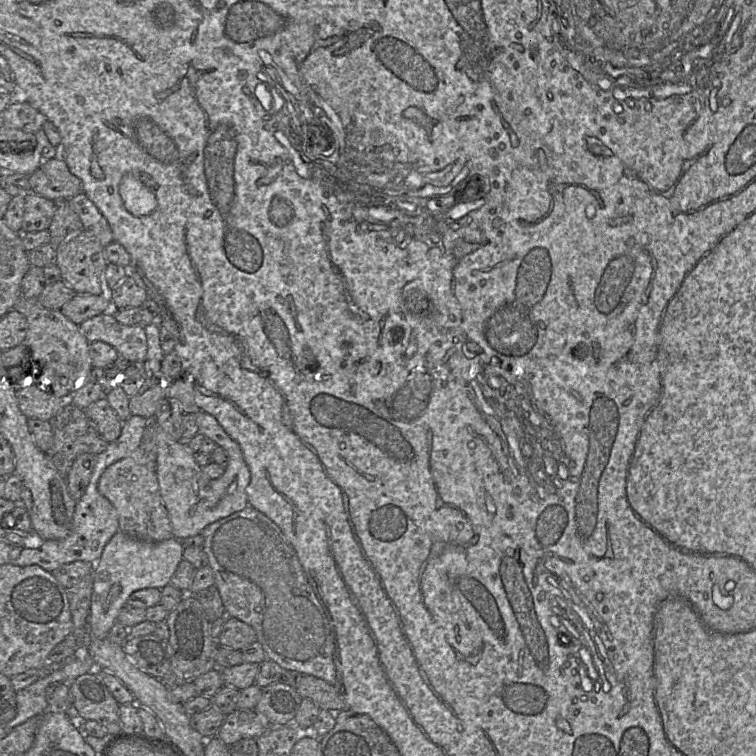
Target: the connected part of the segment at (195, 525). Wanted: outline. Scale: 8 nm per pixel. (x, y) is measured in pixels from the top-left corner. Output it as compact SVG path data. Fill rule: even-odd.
M198 411L195 419L199 434L222 447L228 454L229 463L220 478L208 478L186 443L173 440L169 434L157 426L158 484L171 521L173 536L178 540L199 535L208 525L242 511L248 506L246 488L250 483L251 475L240 446L225 432L214 416Z

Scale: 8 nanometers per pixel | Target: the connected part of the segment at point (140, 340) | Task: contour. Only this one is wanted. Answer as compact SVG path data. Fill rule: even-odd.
M113 310L82 322L79 329L89 343L105 342L130 363L146 361L147 338L144 327L120 323L114 317Z

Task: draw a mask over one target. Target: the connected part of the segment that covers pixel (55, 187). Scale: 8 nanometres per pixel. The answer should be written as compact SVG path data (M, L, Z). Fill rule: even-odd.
M59 155L42 164L29 175L30 192L52 201L69 200L82 193L81 181L74 176Z

